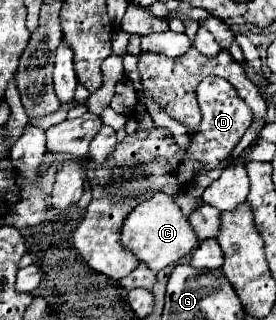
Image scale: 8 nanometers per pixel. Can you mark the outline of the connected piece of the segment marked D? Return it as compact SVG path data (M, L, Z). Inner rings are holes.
M208 76L198 84L196 96L202 112L202 122L190 138L188 148L180 148L174 136L168 134L168 130L158 128L150 134L126 136L114 146L114 152L110 152L110 160L106 160L106 164L86 164L86 176L92 188L92 202L88 204L86 216L74 230L72 238L76 250L92 270L112 280L122 280L124 276L134 272L138 266L138 258L122 248L120 240L120 230L126 216L130 214L130 208L142 204L156 192L176 196L190 182L196 182L204 168L214 170L218 166L226 166L232 150L248 130L252 112L228 80ZM112 192L118 194L114 196Z

